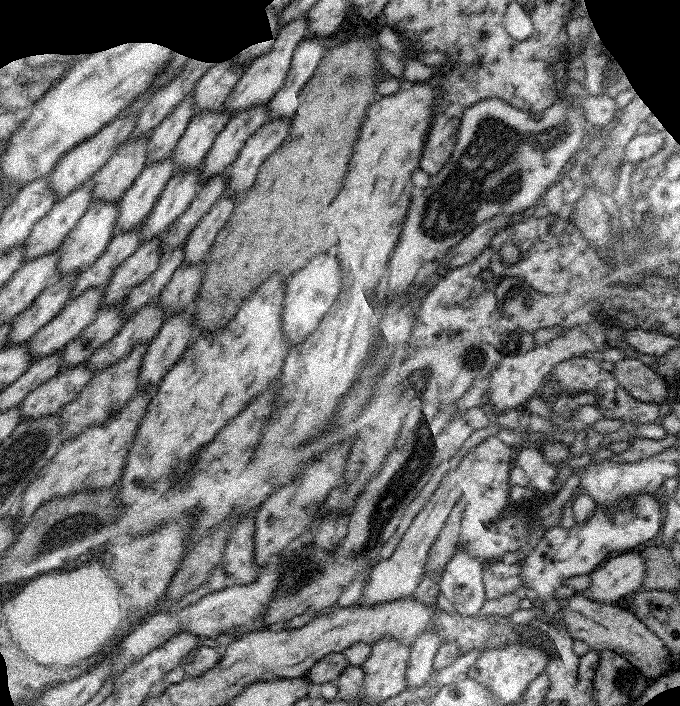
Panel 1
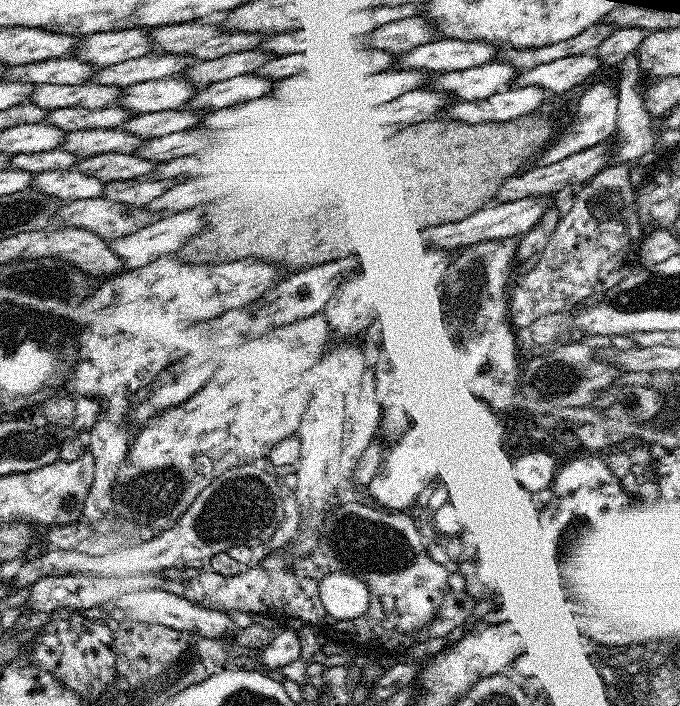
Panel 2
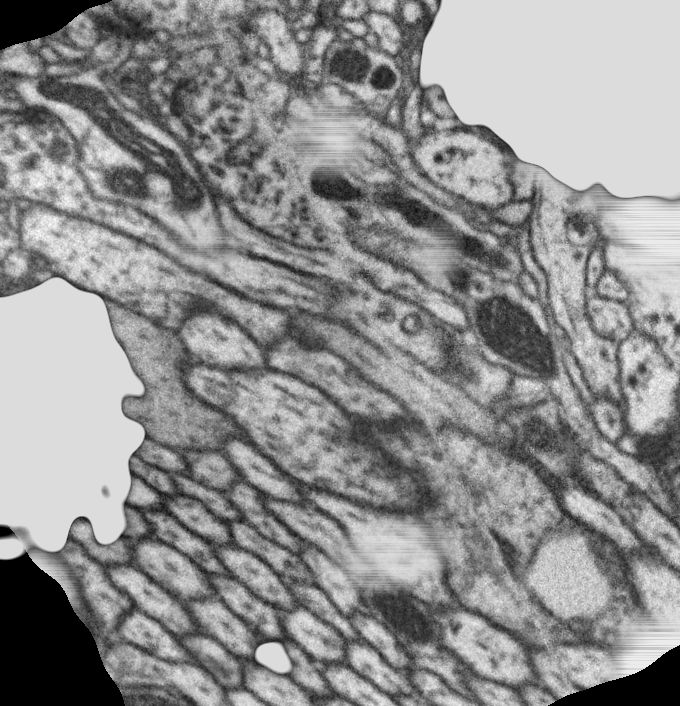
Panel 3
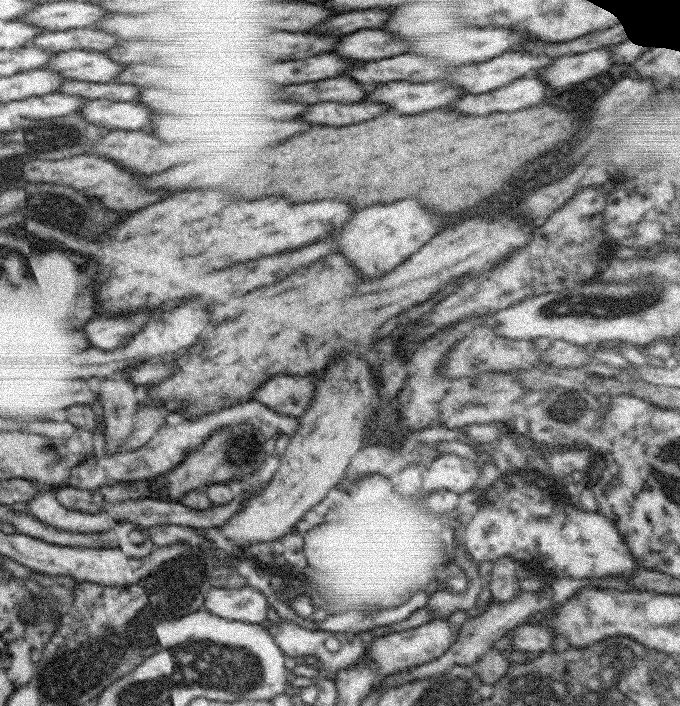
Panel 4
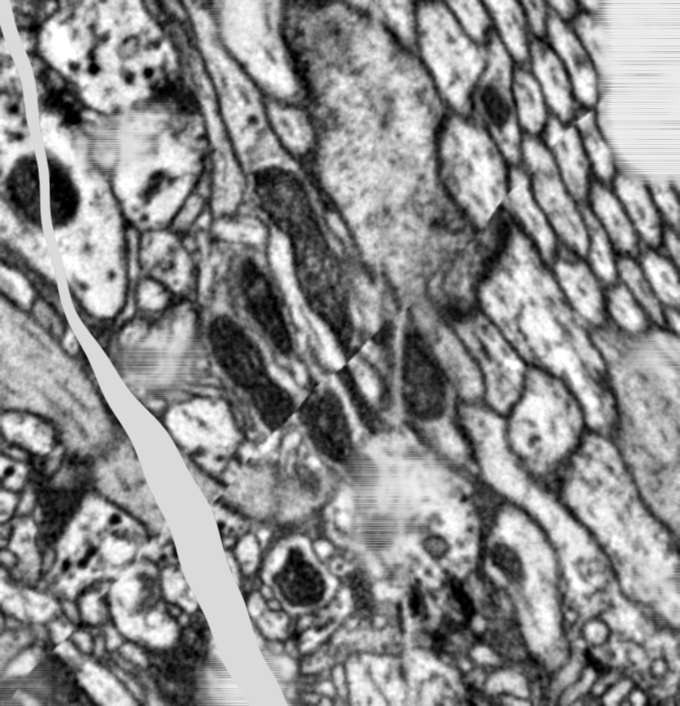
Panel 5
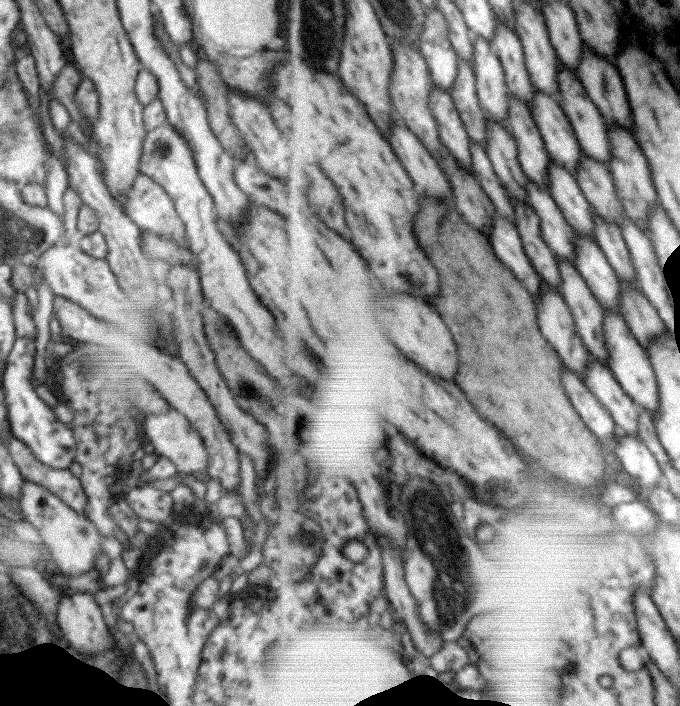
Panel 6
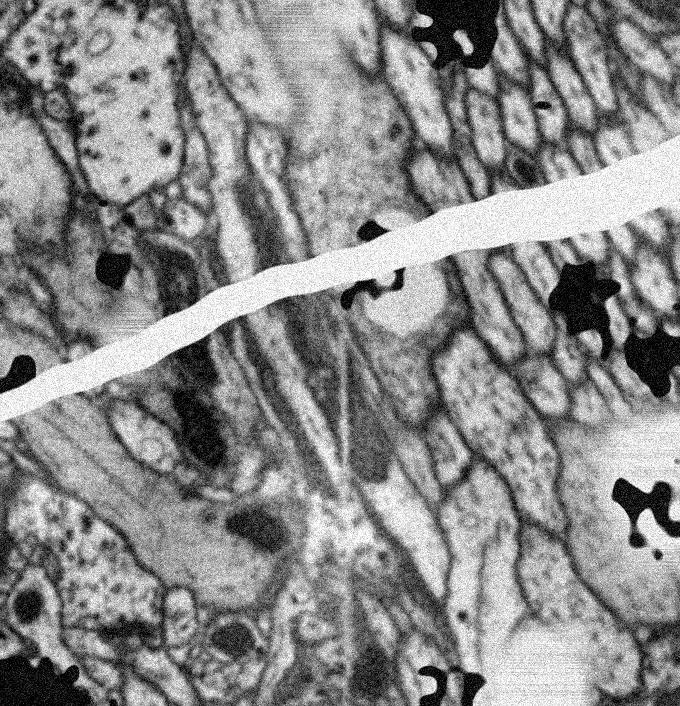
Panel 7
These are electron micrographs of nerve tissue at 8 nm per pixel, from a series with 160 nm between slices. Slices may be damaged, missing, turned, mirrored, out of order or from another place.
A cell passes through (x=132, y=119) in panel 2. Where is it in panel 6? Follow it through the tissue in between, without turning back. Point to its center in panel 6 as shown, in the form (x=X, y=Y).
(x=535, y=157)

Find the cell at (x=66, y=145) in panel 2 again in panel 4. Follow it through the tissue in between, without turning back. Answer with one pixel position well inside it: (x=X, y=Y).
(x=143, y=74)

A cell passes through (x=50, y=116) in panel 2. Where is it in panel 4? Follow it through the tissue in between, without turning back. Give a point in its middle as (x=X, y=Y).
(x=126, y=50)

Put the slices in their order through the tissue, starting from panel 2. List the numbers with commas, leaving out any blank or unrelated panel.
2, 4, 6, 1, 3, 5, 7

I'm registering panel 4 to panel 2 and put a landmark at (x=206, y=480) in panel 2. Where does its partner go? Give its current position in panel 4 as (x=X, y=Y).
(x=197, y=418)

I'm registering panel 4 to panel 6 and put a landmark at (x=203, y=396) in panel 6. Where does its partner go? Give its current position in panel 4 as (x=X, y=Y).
(x=397, y=455)

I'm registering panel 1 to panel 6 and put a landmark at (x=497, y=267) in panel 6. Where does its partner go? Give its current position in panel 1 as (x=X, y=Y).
(x=204, y=267)

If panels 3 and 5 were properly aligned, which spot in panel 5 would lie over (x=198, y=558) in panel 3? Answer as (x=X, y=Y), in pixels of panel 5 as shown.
(x=660, y=205)

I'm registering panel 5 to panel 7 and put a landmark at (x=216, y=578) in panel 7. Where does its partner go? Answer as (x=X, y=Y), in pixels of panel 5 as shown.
(x=278, y=529)

